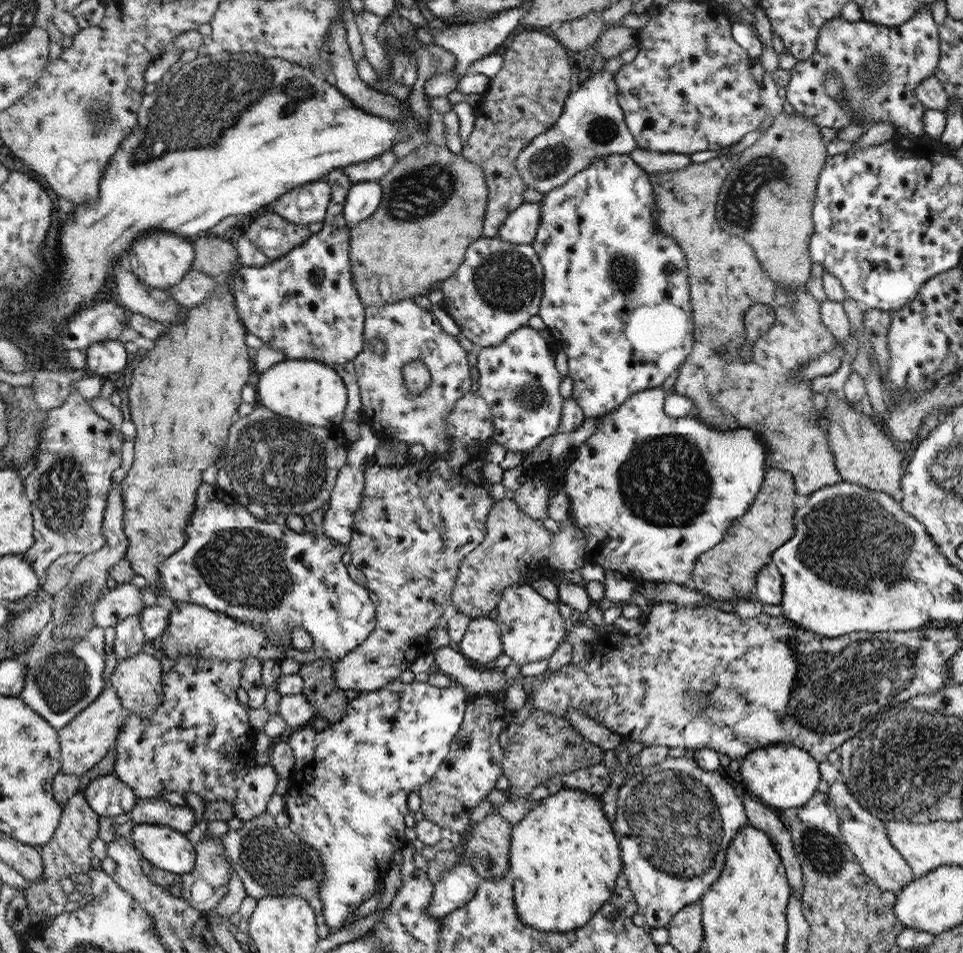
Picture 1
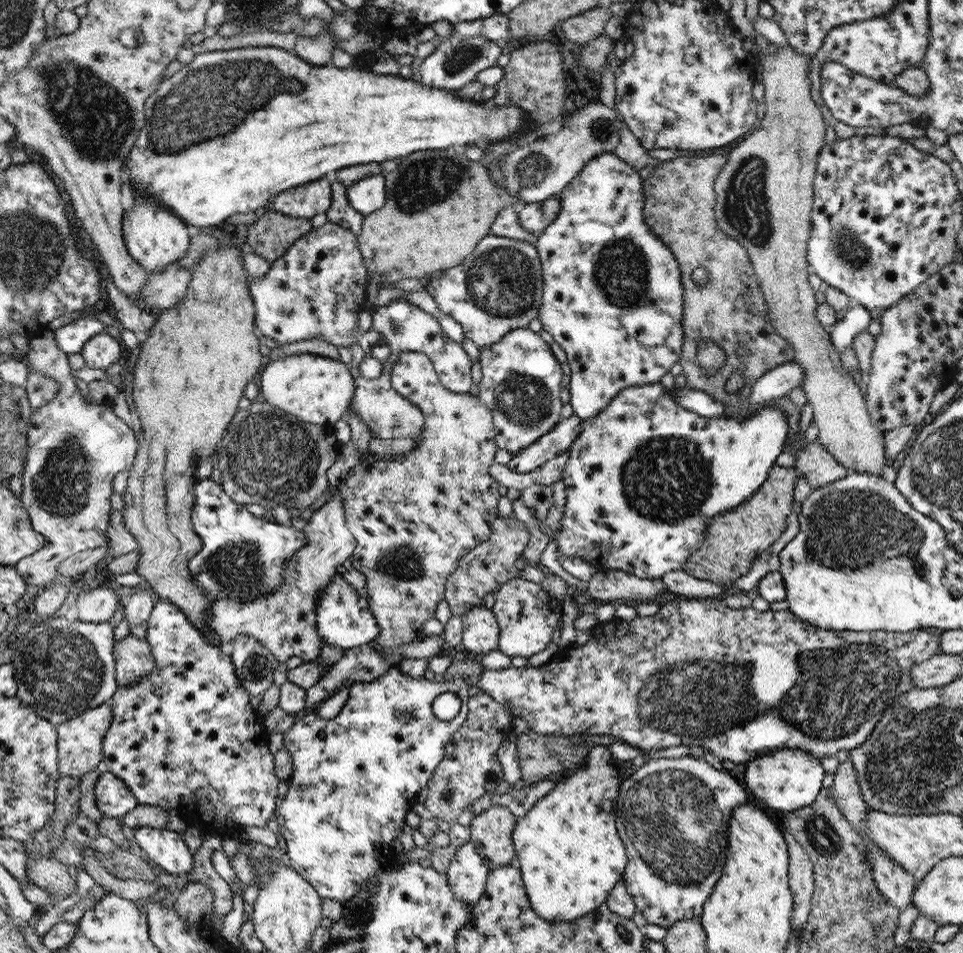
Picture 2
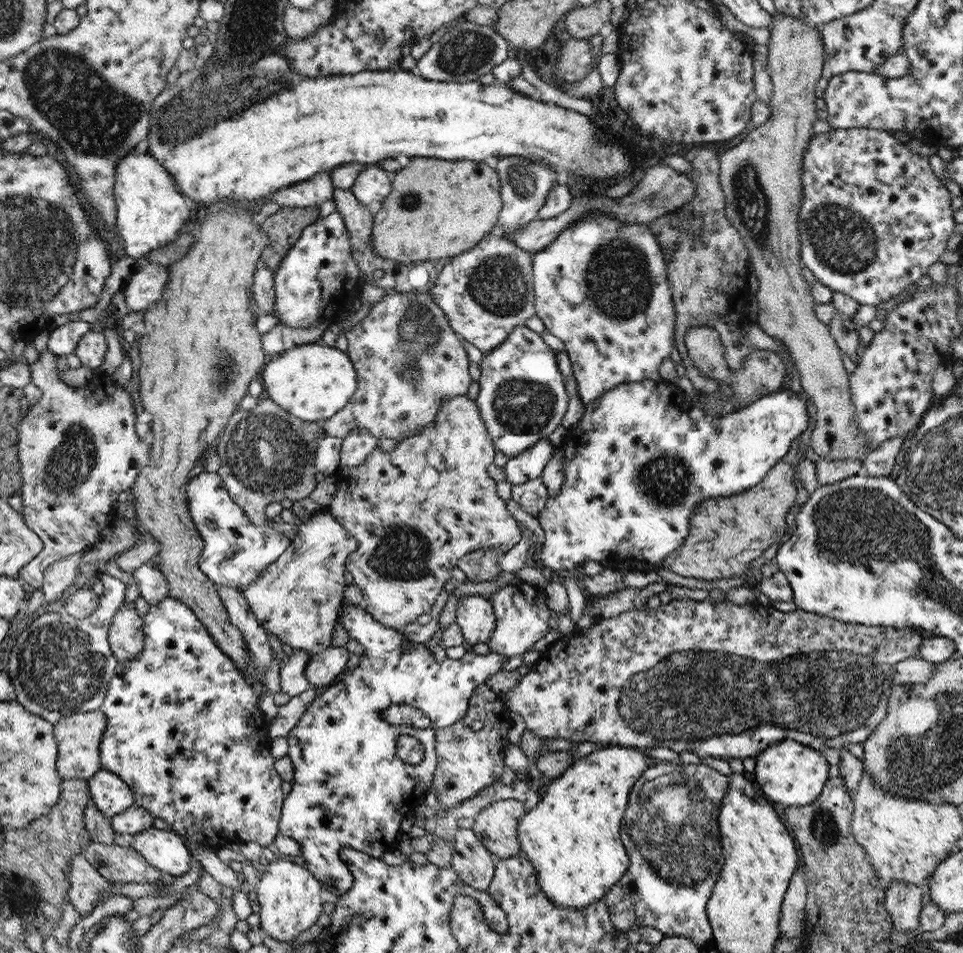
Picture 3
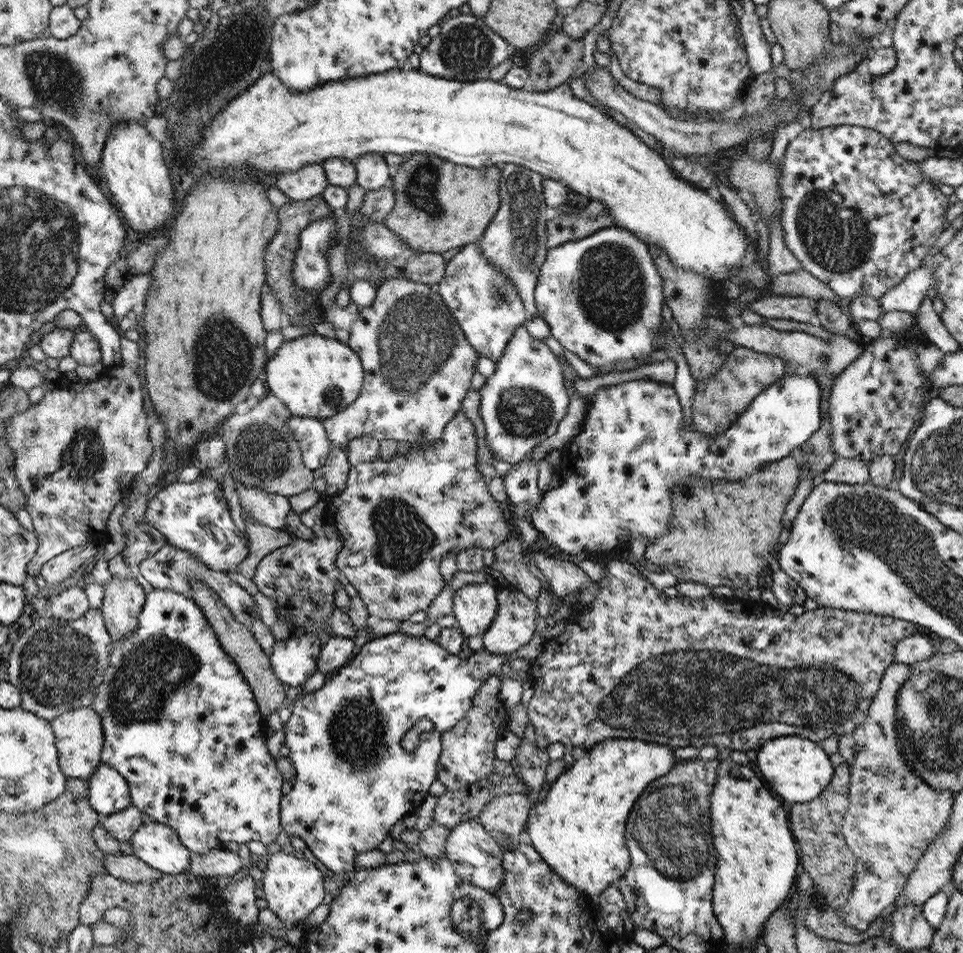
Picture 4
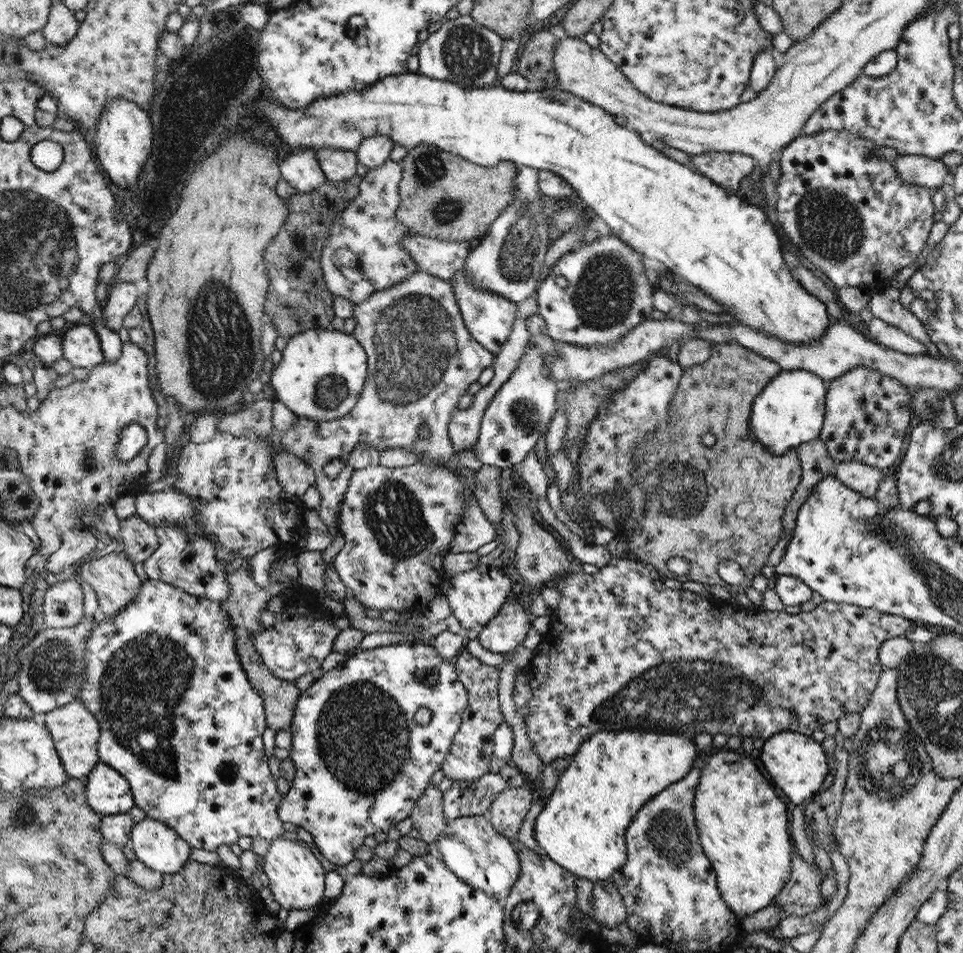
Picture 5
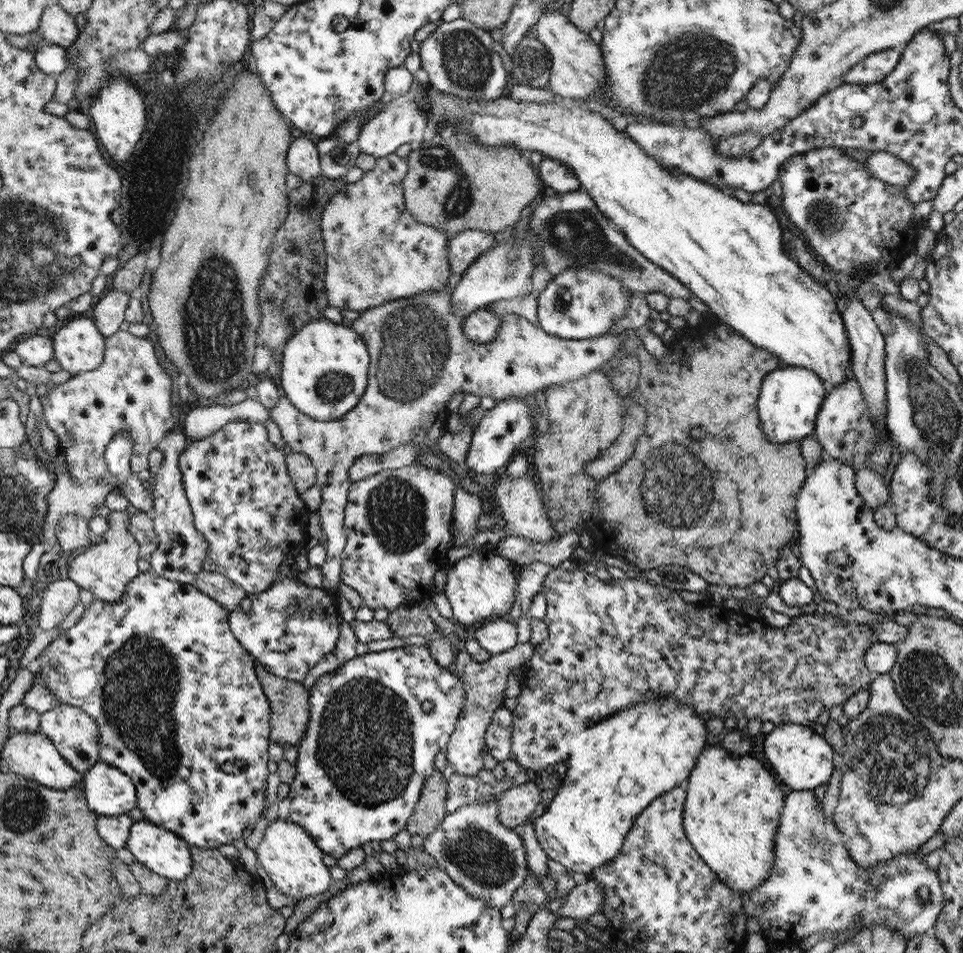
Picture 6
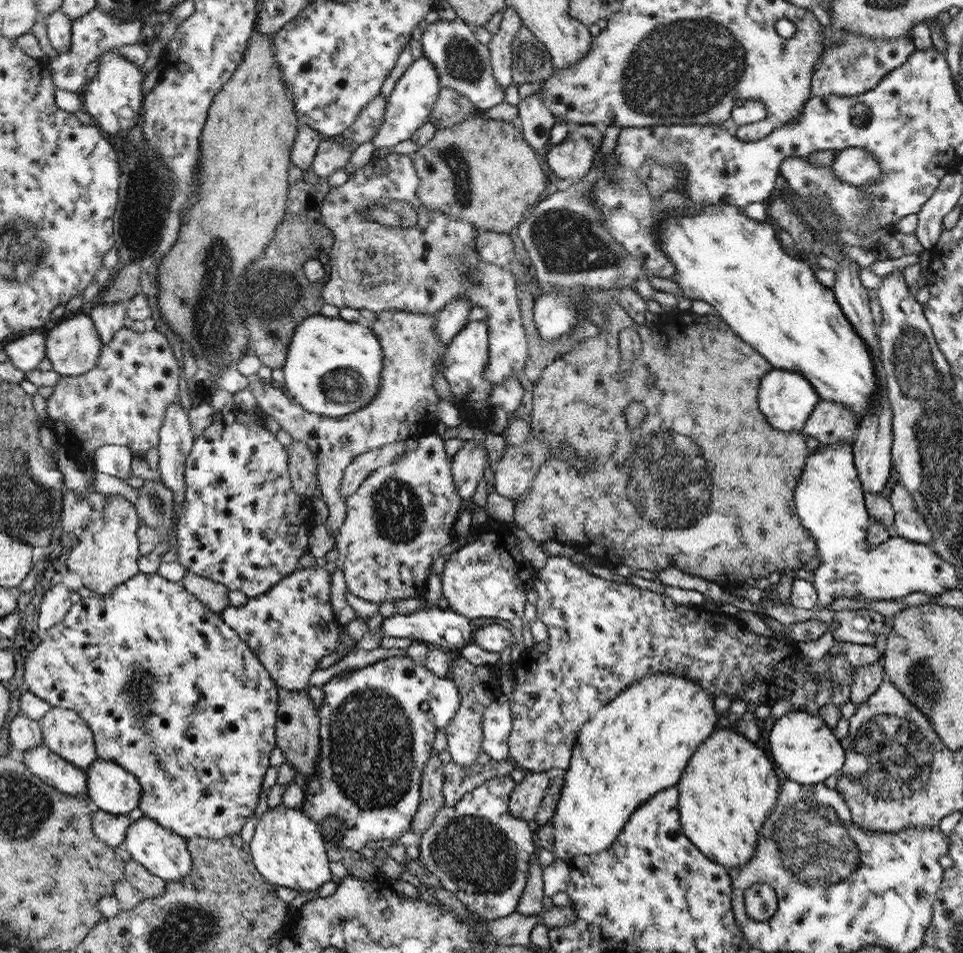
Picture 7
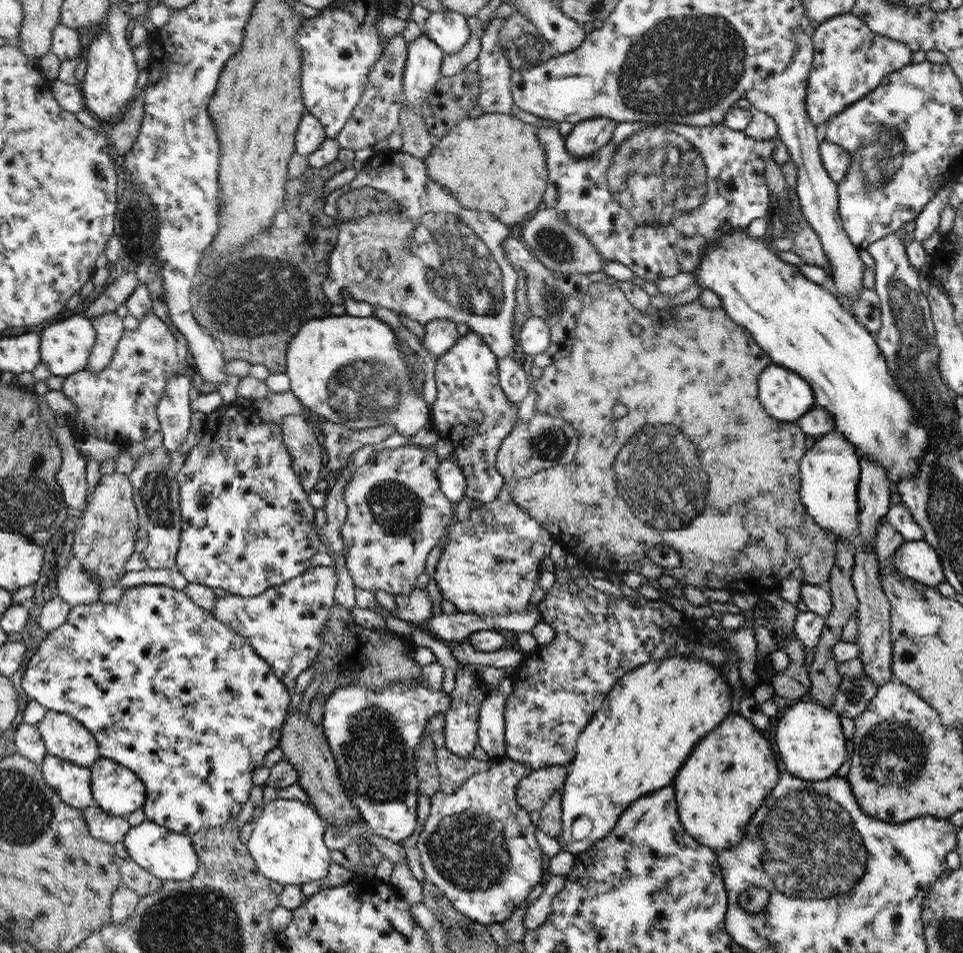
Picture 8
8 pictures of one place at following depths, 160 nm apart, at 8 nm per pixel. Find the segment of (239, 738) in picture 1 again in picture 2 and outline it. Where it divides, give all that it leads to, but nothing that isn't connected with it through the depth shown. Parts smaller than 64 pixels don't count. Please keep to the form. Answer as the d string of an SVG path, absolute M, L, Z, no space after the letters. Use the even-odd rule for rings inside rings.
M159 599L154 603L150 618L147 622L147 641L151 645L151 651L155 656L157 666L153 668L151 674L145 674L139 682L133 682L129 686L120 686L119 691L114 697L115 723L112 725L111 731L105 740L105 760L107 770L119 776L138 798L139 805L152 805L162 807L168 812L170 810L179 810L180 813L187 818L188 826L205 830L207 836L216 835L225 839L240 839L241 826L265 826L270 820L270 816L274 814L274 810L278 810L278 774L275 772L275 755L270 753L268 749L268 737L270 734L264 732L264 724L262 719L256 716L254 708L250 706L250 696L246 686L243 684L242 678L235 669L235 663L231 659L228 649L213 644L211 640L206 638L200 628L187 619L186 613L172 604L171 601Z

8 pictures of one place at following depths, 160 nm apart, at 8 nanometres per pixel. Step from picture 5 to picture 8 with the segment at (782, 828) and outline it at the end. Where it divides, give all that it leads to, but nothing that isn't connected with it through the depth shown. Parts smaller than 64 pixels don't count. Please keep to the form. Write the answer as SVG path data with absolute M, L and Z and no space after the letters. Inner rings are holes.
M728 715L718 728L706 735L706 738L700 742L700 748L692 752L692 760L688 760L688 764L684 766L686 768L678 772L672 785L675 788L679 819L686 832L700 844L708 845L713 850L739 846L741 840L745 838L745 830L750 818L755 816L764 798L778 784L780 768L770 748L770 742L747 718Z

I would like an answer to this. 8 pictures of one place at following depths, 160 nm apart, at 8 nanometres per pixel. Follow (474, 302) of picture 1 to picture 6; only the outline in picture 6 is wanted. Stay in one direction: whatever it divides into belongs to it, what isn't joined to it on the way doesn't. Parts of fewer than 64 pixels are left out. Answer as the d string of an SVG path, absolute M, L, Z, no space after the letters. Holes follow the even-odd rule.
M488 307L479 308L464 321L465 335L476 344L492 342L499 336L501 321Z

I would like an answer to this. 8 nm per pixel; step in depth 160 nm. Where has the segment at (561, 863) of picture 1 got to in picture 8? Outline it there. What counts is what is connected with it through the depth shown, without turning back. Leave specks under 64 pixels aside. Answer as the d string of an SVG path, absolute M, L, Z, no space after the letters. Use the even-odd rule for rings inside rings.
M677 654L643 664L619 680L604 700L603 707L595 712L594 718L579 735L578 754L567 766L567 780L561 790L561 833L556 838L561 851L576 856L588 850L598 840L611 834L621 814L632 803L674 782L682 769L682 762L686 762L698 740L722 723L732 708L730 687L714 667L703 658ZM579 816L588 816L592 820L592 830L586 838L576 841L572 837L571 826Z

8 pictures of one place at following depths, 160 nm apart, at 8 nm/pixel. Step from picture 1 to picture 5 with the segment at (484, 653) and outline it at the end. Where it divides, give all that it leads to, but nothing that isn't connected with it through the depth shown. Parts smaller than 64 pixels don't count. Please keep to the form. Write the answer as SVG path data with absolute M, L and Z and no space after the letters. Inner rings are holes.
M478 562L474 569L448 578L451 587L447 599L452 614L459 620L464 631L468 629L479 630L485 624L490 623L502 610L502 604L504 604L506 598L509 598L508 594L510 594L513 583L506 578L504 571L502 568L494 566L494 563L484 566Z

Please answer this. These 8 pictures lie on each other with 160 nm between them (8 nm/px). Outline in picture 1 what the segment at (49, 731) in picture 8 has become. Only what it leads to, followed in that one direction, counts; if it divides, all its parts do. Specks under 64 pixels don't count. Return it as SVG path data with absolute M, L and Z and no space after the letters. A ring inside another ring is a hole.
M113 684L108 685L96 703L86 708L66 728L59 731L63 744L63 771L81 776L83 779L88 772L102 763L119 740L126 713L117 688Z

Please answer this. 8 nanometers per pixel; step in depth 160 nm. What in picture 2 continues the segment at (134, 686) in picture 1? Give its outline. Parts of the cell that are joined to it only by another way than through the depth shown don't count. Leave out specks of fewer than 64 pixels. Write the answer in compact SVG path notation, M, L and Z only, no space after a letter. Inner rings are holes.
M131 633L117 643L115 655L120 686L129 686L133 682L139 682L145 674L151 674L153 668L157 666L147 639L134 637Z

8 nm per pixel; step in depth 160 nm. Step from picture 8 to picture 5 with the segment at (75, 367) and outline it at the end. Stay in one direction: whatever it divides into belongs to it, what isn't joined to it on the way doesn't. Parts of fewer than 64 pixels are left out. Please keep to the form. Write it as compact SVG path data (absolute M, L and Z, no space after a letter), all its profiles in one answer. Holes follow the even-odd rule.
M72 325L65 334L65 358L76 367L94 369L107 362L103 340L98 328L90 325Z

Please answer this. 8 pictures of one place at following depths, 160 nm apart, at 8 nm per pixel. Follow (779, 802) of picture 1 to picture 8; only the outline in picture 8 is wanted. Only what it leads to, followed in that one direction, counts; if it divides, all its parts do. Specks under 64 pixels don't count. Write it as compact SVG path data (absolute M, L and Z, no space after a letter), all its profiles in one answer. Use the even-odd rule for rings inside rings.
M807 699L799 700L797 704L788 707L782 717L778 718L774 738L784 768L792 772L792 776L798 776L802 780L831 778L842 768L848 756L838 713Z

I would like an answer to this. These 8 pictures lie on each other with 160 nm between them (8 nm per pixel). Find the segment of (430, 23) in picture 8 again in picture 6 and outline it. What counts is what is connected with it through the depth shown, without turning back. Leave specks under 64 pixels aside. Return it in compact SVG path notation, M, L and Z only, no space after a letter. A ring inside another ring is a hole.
M460 17L452 22L443 22L438 24L437 28L419 44L421 68L428 72L428 79L433 90L441 93L452 93L467 99L494 100L499 96L508 93L508 87L511 83L507 70L504 69L505 58L496 45L490 32L483 28L468 22Z

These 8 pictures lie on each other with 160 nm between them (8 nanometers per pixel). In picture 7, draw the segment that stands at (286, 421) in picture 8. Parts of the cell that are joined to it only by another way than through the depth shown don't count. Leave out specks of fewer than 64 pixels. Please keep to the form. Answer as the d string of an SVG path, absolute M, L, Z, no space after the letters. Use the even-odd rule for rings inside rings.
M294 441L288 446L290 475L294 489L303 496L310 497L316 490L316 456L308 444Z

